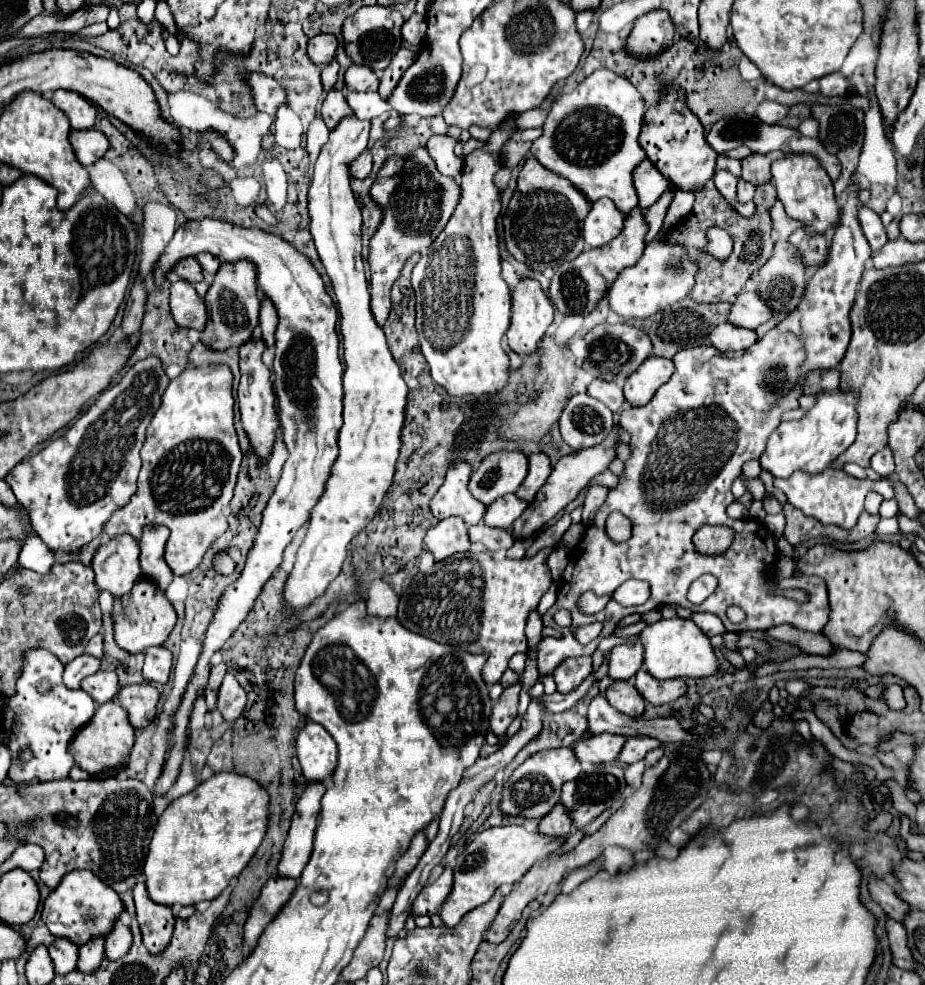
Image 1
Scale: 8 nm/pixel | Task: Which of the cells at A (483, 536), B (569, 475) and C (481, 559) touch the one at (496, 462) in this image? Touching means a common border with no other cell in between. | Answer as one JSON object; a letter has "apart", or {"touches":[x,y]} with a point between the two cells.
{"A":"apart","B":"apart","C":"apart"}

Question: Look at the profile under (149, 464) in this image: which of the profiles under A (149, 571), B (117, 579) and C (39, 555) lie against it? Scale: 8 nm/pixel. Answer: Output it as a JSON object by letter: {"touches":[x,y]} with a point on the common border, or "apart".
{"A":{"touches":[165,543]},"B":{"touches":[125,533]},"C":"apart"}

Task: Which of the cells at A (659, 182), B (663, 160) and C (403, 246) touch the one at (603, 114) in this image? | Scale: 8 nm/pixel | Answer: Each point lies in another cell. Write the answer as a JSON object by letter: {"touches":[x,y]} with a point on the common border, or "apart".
{"A":{"touches":[632,180]},"B":{"touches":[639,135]},"C":"apart"}

